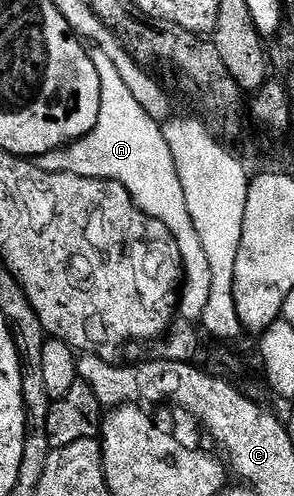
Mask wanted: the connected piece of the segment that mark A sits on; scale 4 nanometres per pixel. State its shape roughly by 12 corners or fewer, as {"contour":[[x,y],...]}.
{"contour":[[92,48],[93,131],[50,168],[121,183],[179,244],[181,313],[198,322],[213,274],[161,126]]}

